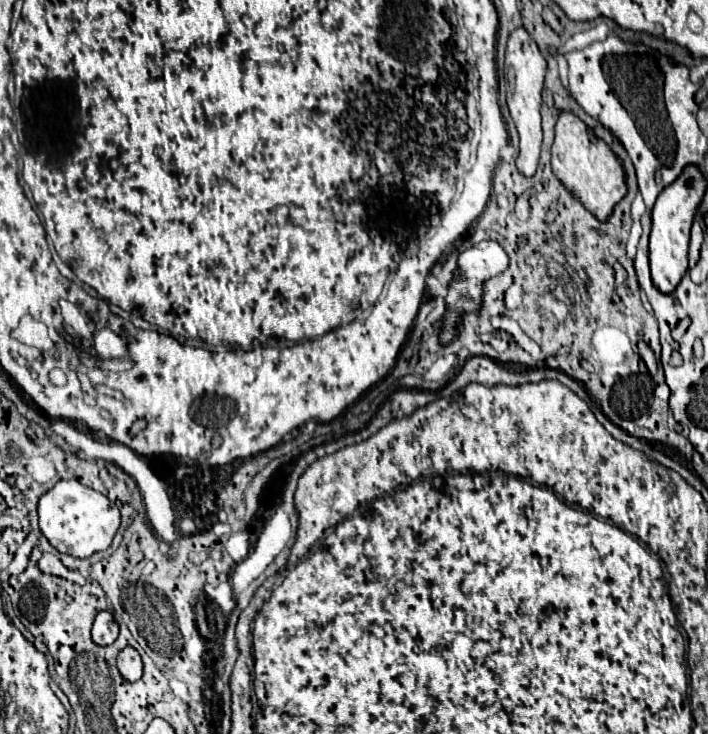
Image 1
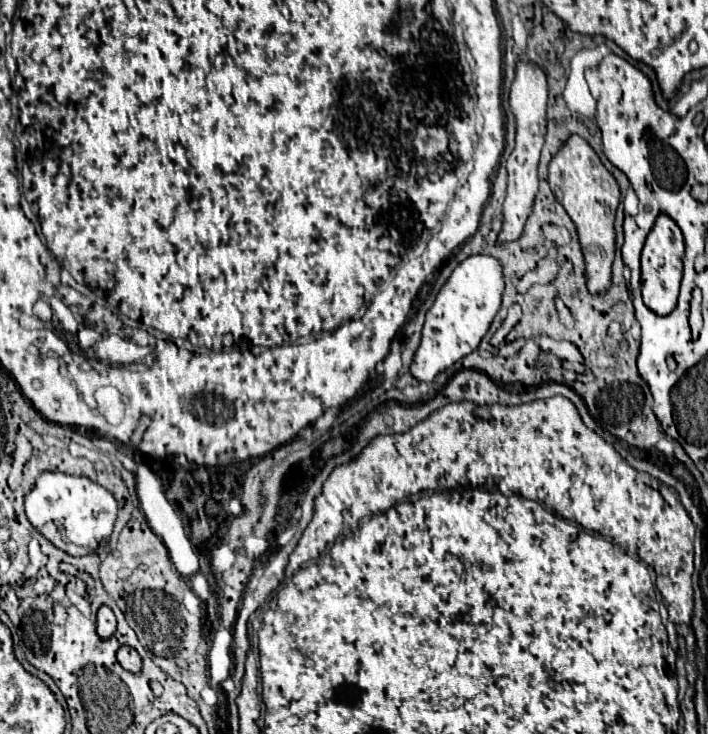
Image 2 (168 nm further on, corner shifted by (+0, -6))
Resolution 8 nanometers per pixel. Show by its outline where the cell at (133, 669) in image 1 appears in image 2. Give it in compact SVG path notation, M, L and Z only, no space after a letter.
M122 645L122 647L118 649L118 663L120 663L124 669L128 669L130 673L138 673L138 671L142 669L142 659L140 659L140 655L138 655L138 651L136 651L134 647Z

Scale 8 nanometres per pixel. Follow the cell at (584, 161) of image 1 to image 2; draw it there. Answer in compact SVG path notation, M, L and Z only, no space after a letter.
M572 135L566 141L566 145L558 151L558 155L552 159L552 163L548 167L548 181L550 181L550 187L552 187L558 203L566 209L566 213L570 215L570 219L576 225L578 243L582 245L582 255L584 255L584 263L586 263L586 287L588 287L588 291L592 295L608 291L608 287L610 287L610 267L612 267L612 261L614 261L614 215L616 215L616 207L618 207L618 201L620 201L618 181L602 165L596 151L578 135Z

